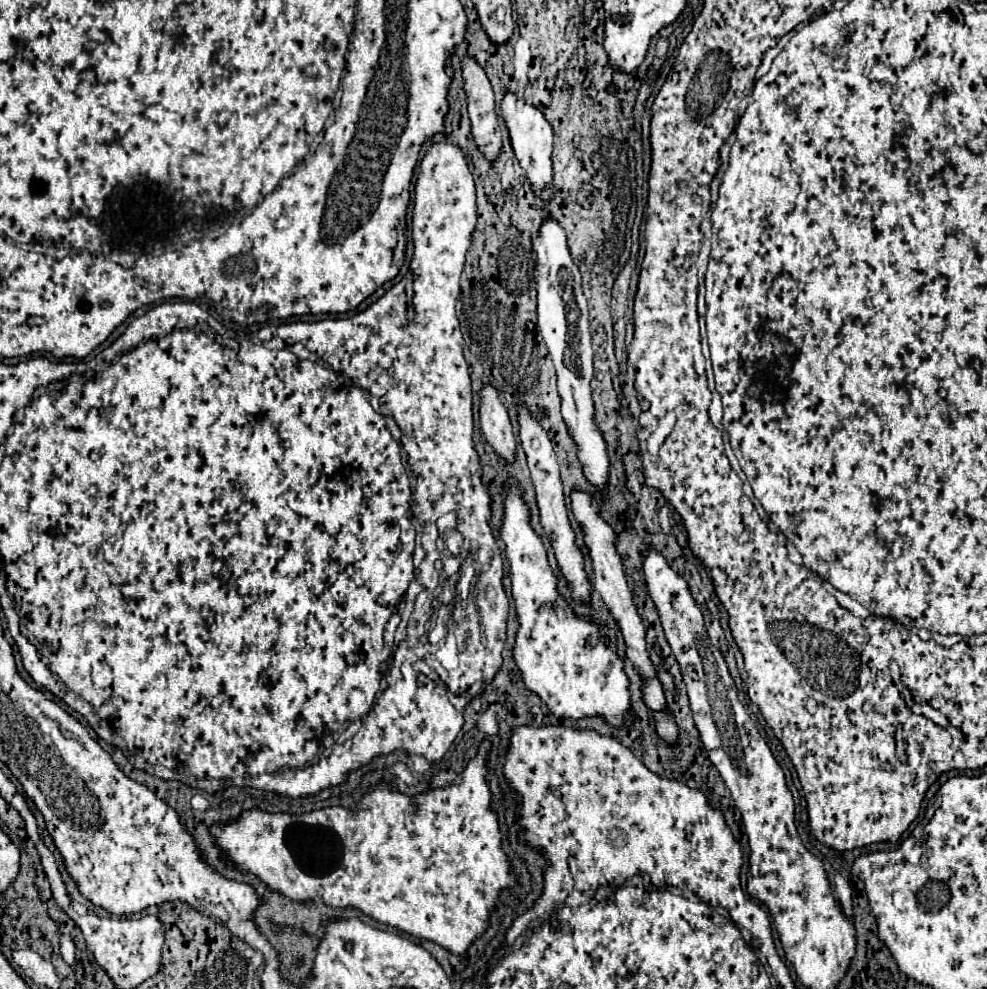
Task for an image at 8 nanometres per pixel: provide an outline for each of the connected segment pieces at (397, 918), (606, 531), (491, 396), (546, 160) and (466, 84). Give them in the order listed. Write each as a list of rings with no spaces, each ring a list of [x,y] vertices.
[[[483,741],[477,757],[463,771],[463,783],[435,789],[413,799],[389,791],[385,785],[373,787],[361,801],[361,811],[351,813],[343,807],[327,807],[307,815],[245,811],[237,821],[211,827],[217,845],[237,863],[243,873],[257,875],[271,889],[293,901],[321,901],[329,907],[355,907],[379,923],[391,925],[407,935],[429,939],[463,955],[469,945],[485,931],[489,911],[503,887],[515,885],[515,875],[501,849],[501,833],[495,813],[489,809],[491,793],[485,781],[485,755],[489,741]]]
[[[573,489],[571,491],[571,511],[577,519],[577,523],[581,525],[583,529],[583,535],[585,535],[585,545],[589,549],[589,555],[591,555],[591,561],[593,561],[593,589],[599,593],[599,597],[603,599],[603,603],[609,607],[611,615],[617,619],[619,627],[621,627],[621,633],[625,637],[625,643],[627,643],[627,659],[633,661],[635,669],[647,679],[647,687],[643,691],[643,701],[647,703],[649,709],[653,709],[653,725],[657,729],[657,733],[661,735],[661,739],[665,739],[667,743],[675,743],[677,741],[677,725],[675,725],[675,719],[665,713],[665,697],[663,697],[663,687],[655,675],[655,669],[649,661],[649,653],[645,649],[645,627],[637,615],[637,609],[631,601],[631,591],[629,591],[629,585],[627,585],[627,579],[625,579],[625,573],[623,573],[623,561],[621,561],[621,555],[617,551],[617,535],[613,531],[613,527],[601,517],[599,509],[593,505],[593,497],[591,493],[583,491],[583,489]]]
[[[491,383],[481,385],[479,403],[479,425],[487,443],[505,459],[513,461],[515,455],[515,435],[511,431],[511,421],[505,405],[499,401],[499,391]]]
[[[507,91],[501,101],[501,115],[507,123],[509,137],[513,151],[521,163],[521,167],[527,171],[527,177],[533,185],[533,191],[543,201],[551,199],[551,181],[553,181],[553,163],[551,163],[551,145],[553,145],[553,129],[545,115],[531,103],[527,103],[523,97],[519,97],[513,91]]]
[[[465,57],[461,61],[461,69],[463,69],[463,89],[471,117],[471,133],[475,137],[479,151],[487,159],[495,159],[501,149],[501,129],[495,113],[495,97],[491,83],[483,67],[471,57]]]

